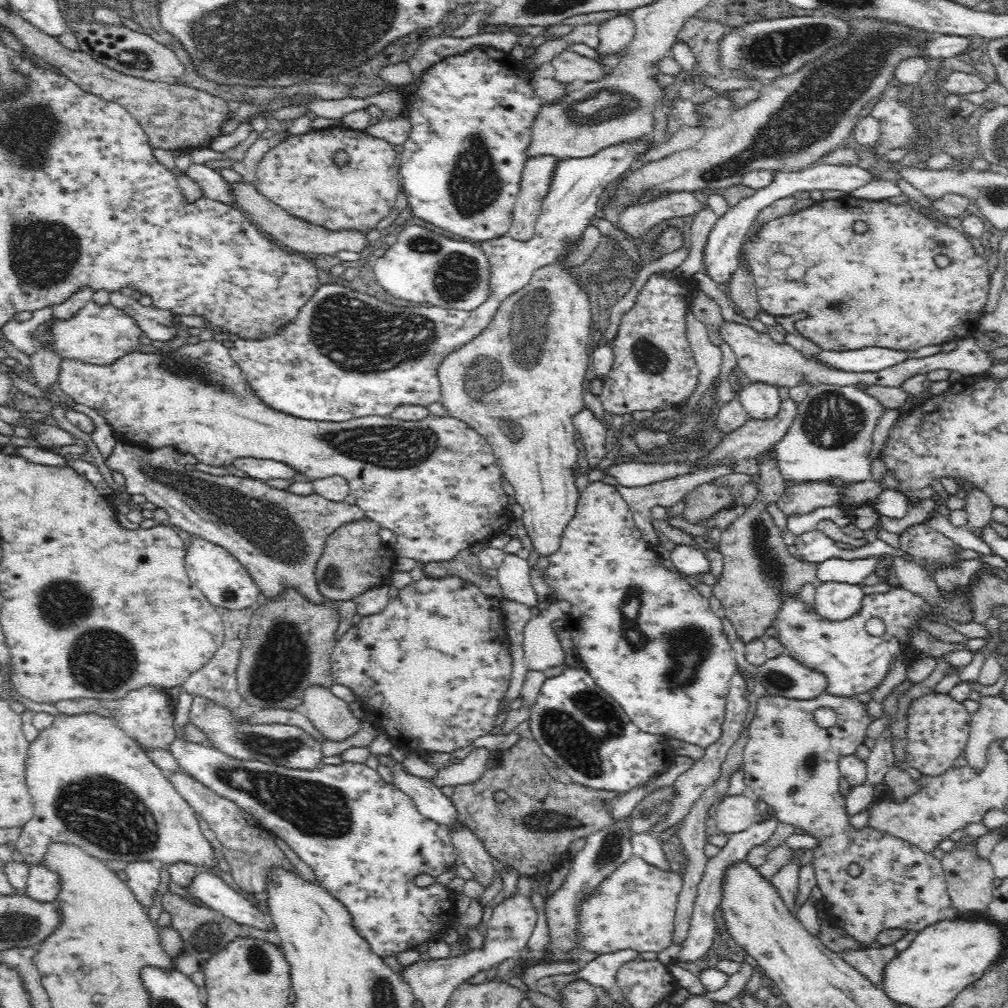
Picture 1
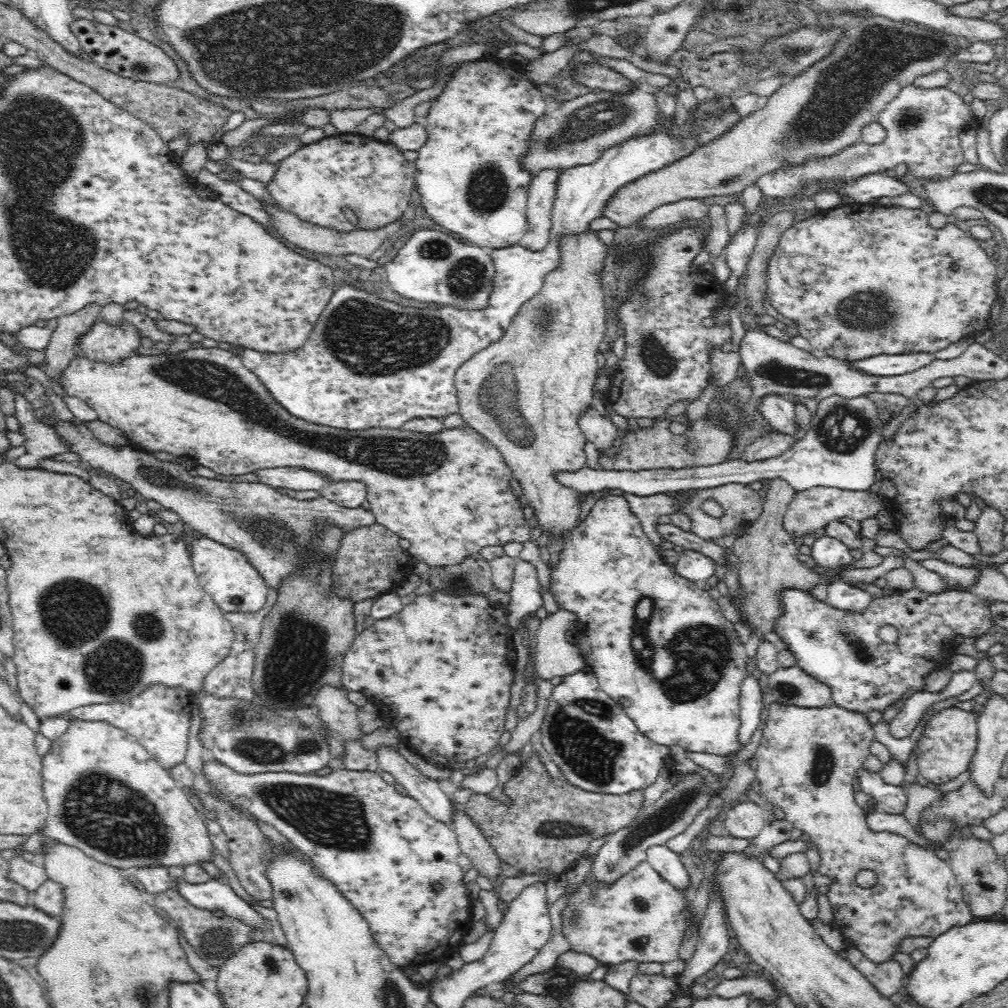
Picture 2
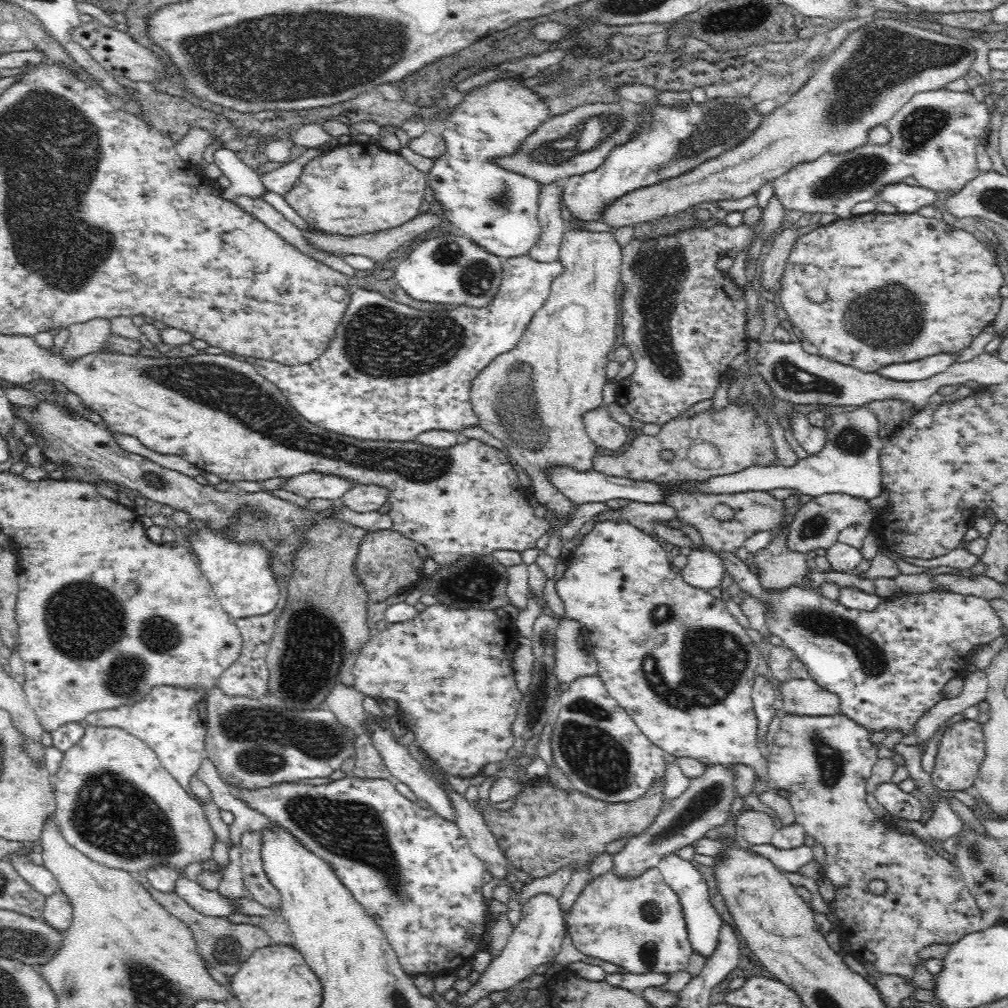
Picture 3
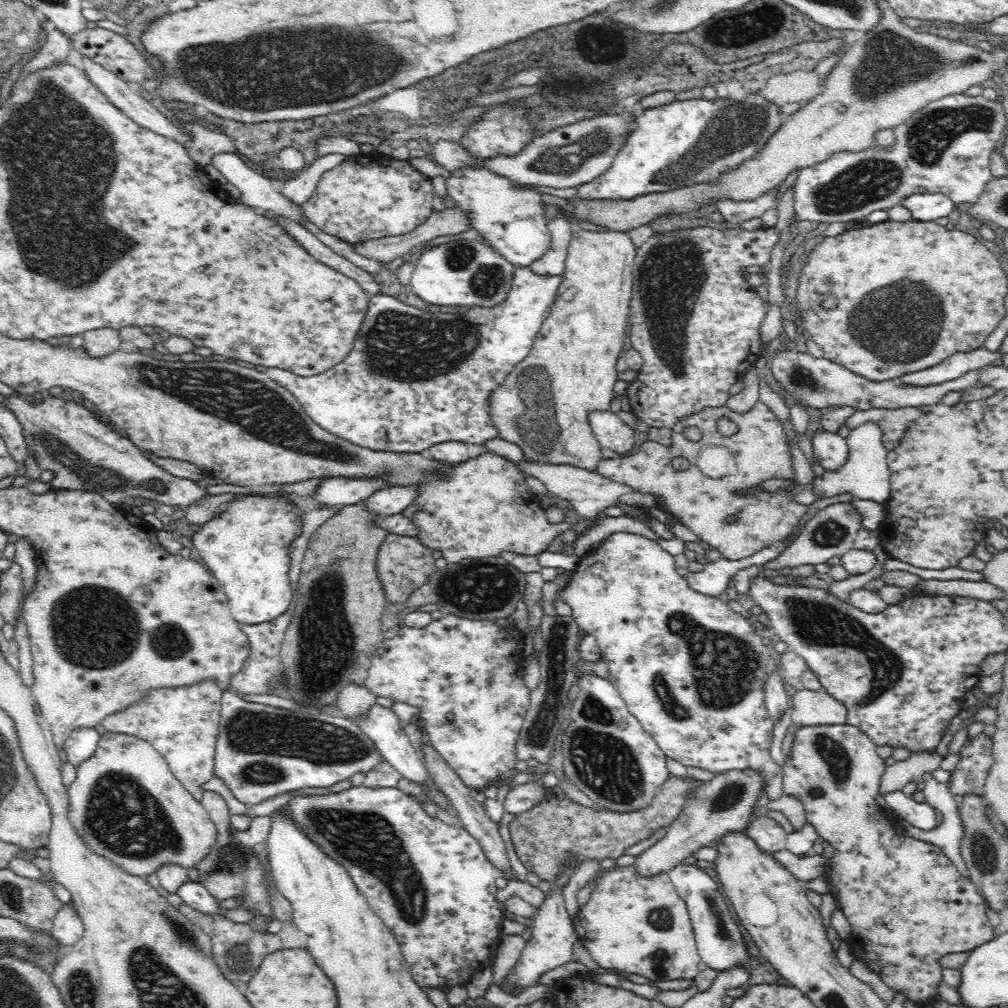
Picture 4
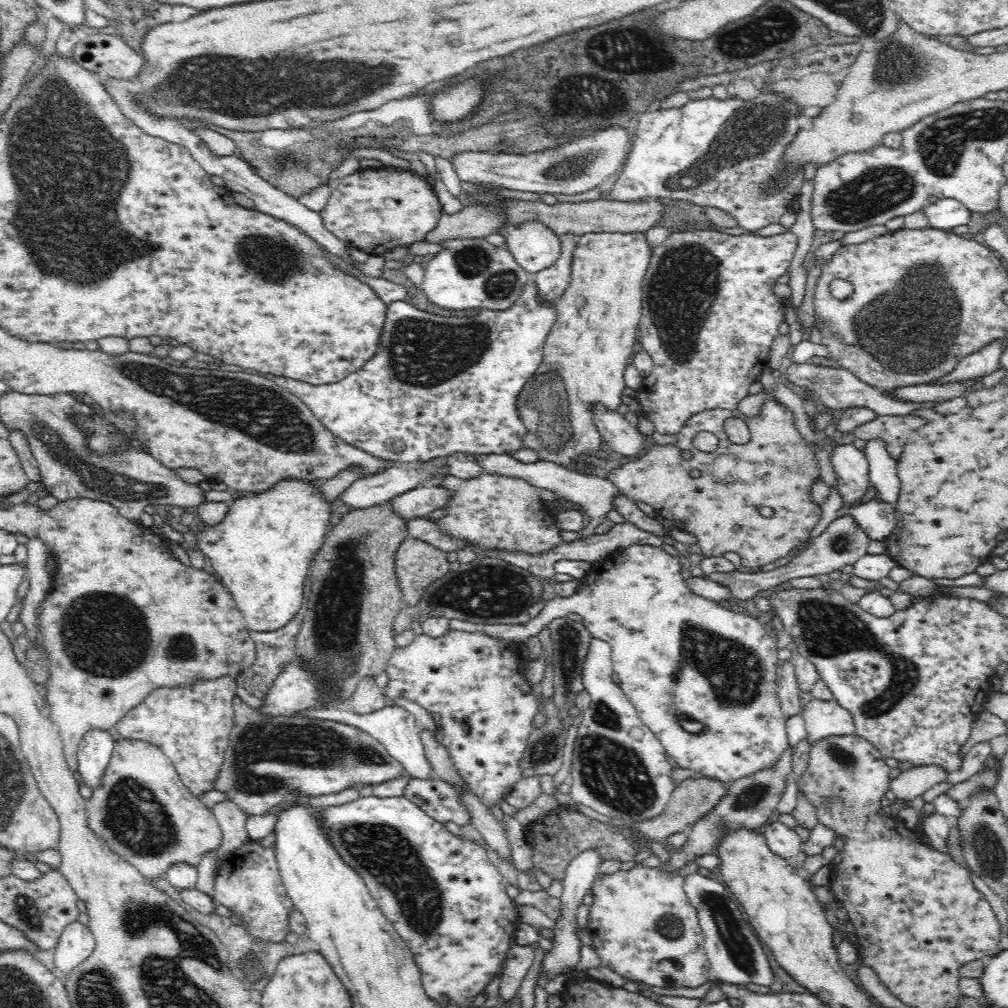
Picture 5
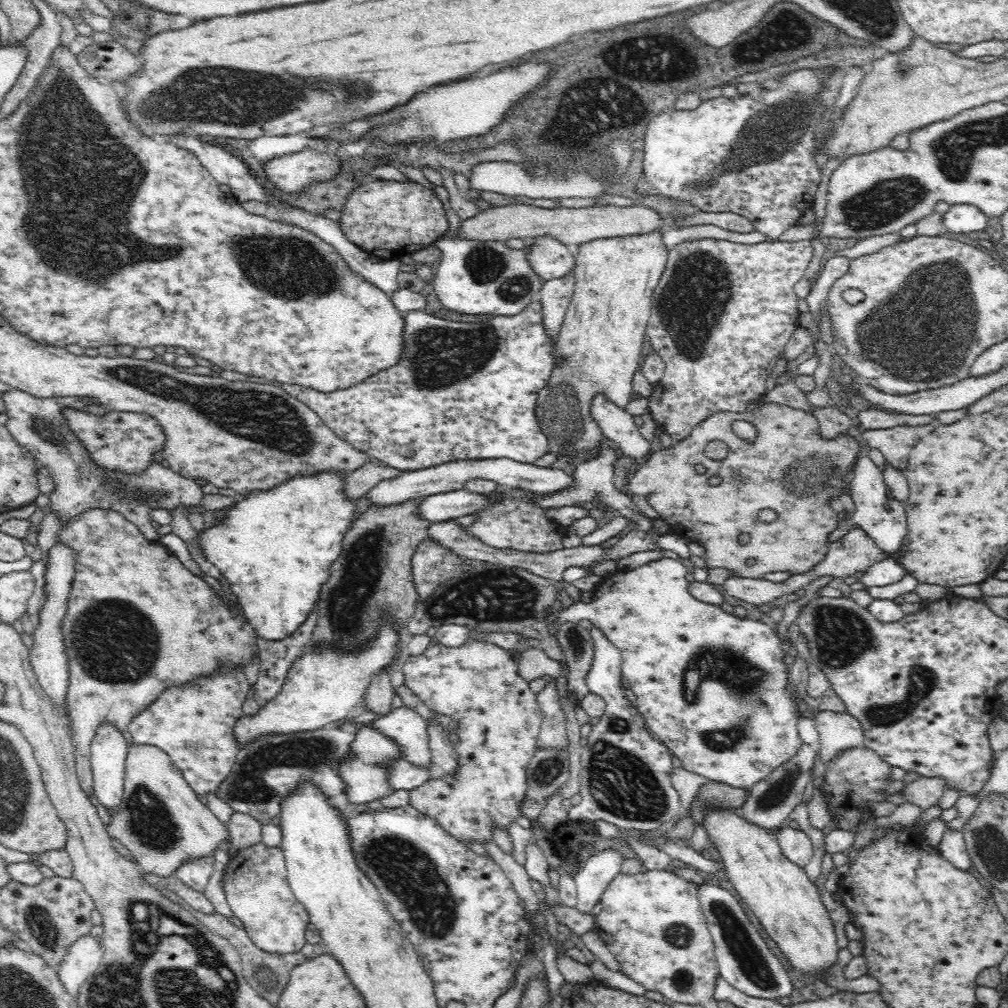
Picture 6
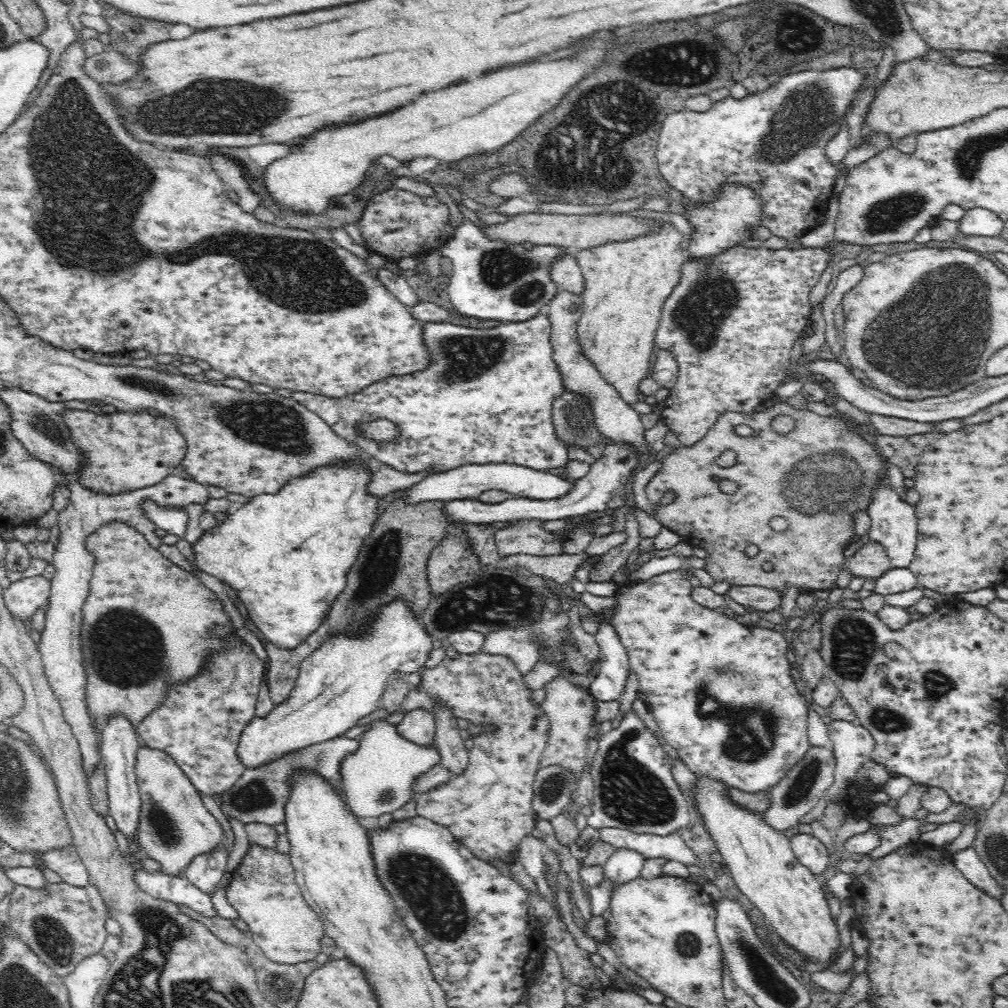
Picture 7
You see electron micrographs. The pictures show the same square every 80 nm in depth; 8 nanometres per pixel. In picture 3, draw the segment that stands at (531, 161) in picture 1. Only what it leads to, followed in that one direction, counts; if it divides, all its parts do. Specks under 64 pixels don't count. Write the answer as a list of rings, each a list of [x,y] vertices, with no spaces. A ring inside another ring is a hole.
[[[558,177],[537,186],[536,218],[540,225],[540,235],[527,250],[536,260],[551,261],[558,257],[560,239],[569,231],[560,213],[563,179]]]

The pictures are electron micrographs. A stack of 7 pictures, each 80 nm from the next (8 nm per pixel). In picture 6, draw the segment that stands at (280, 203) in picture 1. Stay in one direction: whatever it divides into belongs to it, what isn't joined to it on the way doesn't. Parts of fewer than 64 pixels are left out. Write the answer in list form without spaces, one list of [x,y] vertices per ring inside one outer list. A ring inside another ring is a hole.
[[[372,178],[370,182],[358,182],[338,210],[338,231],[346,240],[376,258],[392,259],[437,244],[436,240],[448,232],[444,204],[430,188],[412,179],[406,182],[375,179],[376,182]]]

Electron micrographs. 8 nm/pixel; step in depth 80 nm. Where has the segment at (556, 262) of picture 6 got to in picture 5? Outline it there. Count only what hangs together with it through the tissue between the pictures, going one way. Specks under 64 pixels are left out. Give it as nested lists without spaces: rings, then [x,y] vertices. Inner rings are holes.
[[[524,219],[519,223],[506,221],[504,226],[498,228],[496,235],[504,238],[504,247],[511,254],[518,266],[530,274],[538,269],[553,263],[559,253],[559,240],[557,235],[540,219]]]

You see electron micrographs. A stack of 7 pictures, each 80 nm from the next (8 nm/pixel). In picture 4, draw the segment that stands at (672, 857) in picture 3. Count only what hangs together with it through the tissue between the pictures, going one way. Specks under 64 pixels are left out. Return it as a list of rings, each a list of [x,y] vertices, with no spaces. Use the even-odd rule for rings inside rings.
[[[684,861],[672,865],[665,873],[668,874],[679,898],[686,905],[694,943],[702,965],[712,970],[726,970],[726,968],[736,966],[736,963],[742,963],[746,971],[750,973],[752,970],[750,952],[741,930],[742,927],[739,928],[738,916],[730,908],[730,904],[727,904],[727,899],[720,893],[712,877],[696,865],[685,864]]]

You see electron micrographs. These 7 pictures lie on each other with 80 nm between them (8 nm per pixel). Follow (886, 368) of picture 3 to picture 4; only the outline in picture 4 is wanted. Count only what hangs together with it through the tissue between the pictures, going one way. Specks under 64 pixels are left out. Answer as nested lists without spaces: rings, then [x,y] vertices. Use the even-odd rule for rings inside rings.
[[[980,346],[971,351],[950,353],[950,356],[943,358],[936,364],[915,371],[906,371],[898,375],[895,380],[911,385],[939,383],[957,377],[968,369],[981,367],[986,363],[993,363],[999,357],[1002,357],[1001,353],[992,353],[985,347]]]

